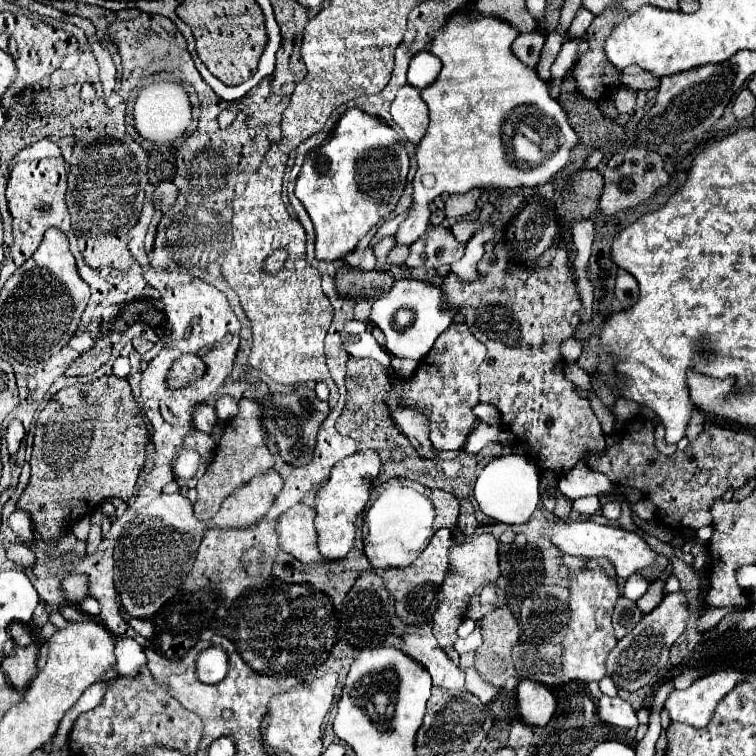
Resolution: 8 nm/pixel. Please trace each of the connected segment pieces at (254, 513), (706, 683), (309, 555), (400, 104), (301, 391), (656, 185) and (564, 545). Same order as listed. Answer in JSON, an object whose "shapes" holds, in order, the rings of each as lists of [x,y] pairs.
{"shapes":[[[[275,470],[263,476],[255,476],[255,480],[235,490],[235,494],[225,500],[223,528],[249,528],[257,524],[269,512],[281,488],[283,480]]],[[[727,668],[705,674],[699,680],[695,680],[689,688],[673,690],[665,702],[665,708],[673,722],[703,728],[713,718],[719,700],[745,678],[747,672],[739,668]]],[[[297,504],[291,510],[287,510],[277,524],[281,550],[289,552],[307,566],[331,562],[319,554],[317,530],[313,522],[315,522],[315,510],[309,508],[307,504]]],[[[405,84],[391,104],[391,116],[397,122],[397,126],[405,132],[409,142],[421,142],[429,126],[429,114],[419,88]]],[[[301,386],[287,396],[269,396],[263,408],[263,428],[267,430],[267,434],[275,436],[281,458],[287,464],[303,466],[303,464],[309,464],[313,458],[317,432],[319,432],[319,426],[325,422],[327,414],[329,414],[329,404],[321,402],[315,390]]],[[[623,148],[617,154],[611,156],[607,166],[603,168],[603,178],[605,178],[605,188],[601,194],[601,214],[613,216],[621,210],[633,208],[639,202],[647,200],[653,196],[661,186],[667,186],[669,174],[663,170],[663,158],[651,150],[645,148]]],[[[573,522],[573,524],[557,524],[557,526],[545,526],[541,530],[545,538],[549,538],[563,554],[569,556],[581,556],[581,558],[609,558],[617,570],[617,576],[627,580],[633,572],[651,566],[655,562],[655,552],[645,544],[645,540],[629,530],[617,528],[617,526],[601,526],[597,522]]]]}

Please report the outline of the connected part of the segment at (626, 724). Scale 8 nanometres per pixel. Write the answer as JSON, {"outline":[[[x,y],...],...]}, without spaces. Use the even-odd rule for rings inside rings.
{"outline":[[[601,696],[599,716],[601,716],[601,720],[605,720],[605,722],[609,722],[613,726],[621,726],[621,728],[637,728],[639,726],[635,710],[621,696],[615,696],[615,698]]]}

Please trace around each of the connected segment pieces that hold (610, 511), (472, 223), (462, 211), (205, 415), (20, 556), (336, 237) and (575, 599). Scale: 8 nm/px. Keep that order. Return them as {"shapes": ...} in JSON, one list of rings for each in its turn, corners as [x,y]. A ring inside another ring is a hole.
{"shapes":[[[[609,500],[609,502],[601,508],[601,514],[603,514],[605,518],[609,518],[609,520],[617,520],[619,514],[621,514],[621,504],[619,504],[619,500]]],[[[461,220],[461,222],[457,222],[457,224],[451,226],[451,232],[453,232],[453,236],[459,242],[467,242],[475,234],[475,230],[477,230],[479,224],[481,224],[479,220]]],[[[471,190],[465,194],[455,194],[445,202],[445,214],[449,218],[465,218],[467,214],[473,214],[477,198],[481,196],[481,190]]],[[[201,404],[199,408],[195,408],[195,416],[193,416],[193,422],[195,422],[195,428],[209,434],[211,428],[215,426],[217,422],[217,416],[215,416],[215,408],[209,406],[209,404]]],[[[13,544],[11,548],[7,548],[7,558],[21,570],[25,568],[31,568],[35,564],[35,554],[33,550],[29,550],[27,546],[23,544]]],[[[349,108],[345,110],[345,114],[341,116],[341,120],[337,122],[335,130],[331,132],[331,136],[319,146],[313,148],[303,162],[303,168],[297,176],[295,182],[295,196],[299,198],[299,202],[305,206],[313,226],[315,226],[315,250],[317,250],[317,258],[319,260],[343,260],[349,252],[355,250],[355,246],[359,244],[359,240],[385,216],[389,216],[407,182],[407,172],[409,172],[409,156],[407,150],[399,138],[399,134],[387,126],[383,120],[369,116],[367,112],[359,110],[359,108]]],[[[581,570],[579,574],[571,576],[569,590],[571,590],[571,602],[569,602],[571,624],[563,640],[563,658],[561,658],[563,670],[559,676],[563,680],[581,680],[581,682],[601,680],[607,674],[605,660],[613,650],[613,646],[617,644],[611,626],[611,614],[619,598],[617,582],[611,580],[603,570]]]]}

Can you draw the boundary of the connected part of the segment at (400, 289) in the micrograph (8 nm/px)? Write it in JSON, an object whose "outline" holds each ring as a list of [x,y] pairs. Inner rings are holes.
{"outline":[[[397,280],[393,284],[393,288],[377,298],[373,302],[373,312],[371,312],[371,322],[375,326],[379,326],[385,334],[385,340],[387,340],[387,352],[397,356],[397,358],[411,358],[411,360],[421,360],[433,346],[433,342],[437,340],[437,336],[447,330],[447,326],[453,322],[455,318],[455,312],[453,310],[443,310],[441,308],[441,288],[437,286],[431,286],[427,282],[421,282],[421,280]],[[401,308],[407,308],[415,314],[415,320],[411,326],[403,328],[403,330],[395,330],[393,322],[395,322],[395,312],[401,310]]]}

